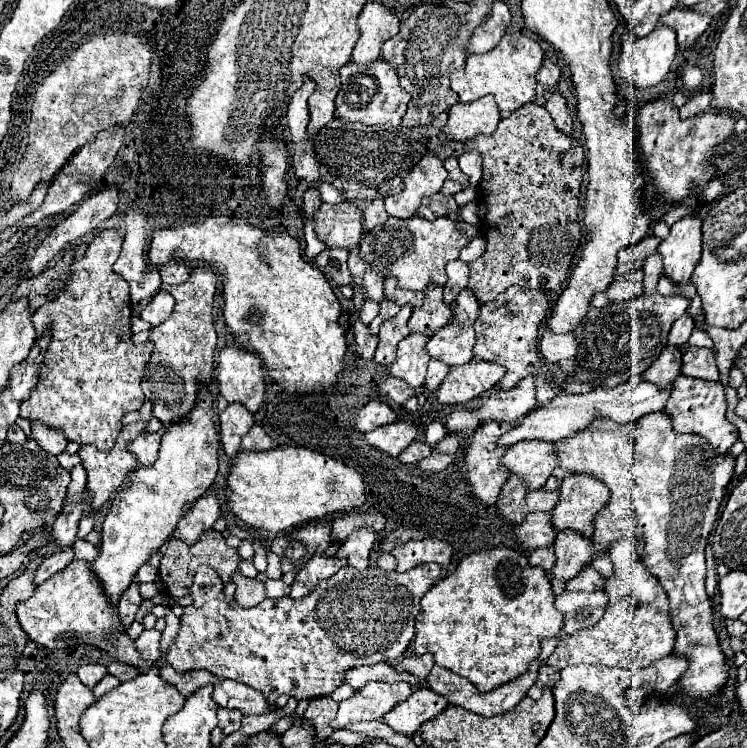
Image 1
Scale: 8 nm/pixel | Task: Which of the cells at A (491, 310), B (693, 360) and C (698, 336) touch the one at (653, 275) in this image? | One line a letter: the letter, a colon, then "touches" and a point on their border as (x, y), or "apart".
A: apart
B: apart
C: apart

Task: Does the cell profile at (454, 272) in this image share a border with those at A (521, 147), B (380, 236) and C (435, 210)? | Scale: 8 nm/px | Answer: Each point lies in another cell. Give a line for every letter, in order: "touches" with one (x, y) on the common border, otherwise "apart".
A: touches (468, 276)
B: touches (446, 272)
C: apart

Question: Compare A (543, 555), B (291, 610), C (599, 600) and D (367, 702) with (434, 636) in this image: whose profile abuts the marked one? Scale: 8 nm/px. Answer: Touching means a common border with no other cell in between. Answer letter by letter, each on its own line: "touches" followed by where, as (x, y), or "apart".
A: touches (535, 565)
B: touches (419, 607)
C: touches (559, 610)
D: apart

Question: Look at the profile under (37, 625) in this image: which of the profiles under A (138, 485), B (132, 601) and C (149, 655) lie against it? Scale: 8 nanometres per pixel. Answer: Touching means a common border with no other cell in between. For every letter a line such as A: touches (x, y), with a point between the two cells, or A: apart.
A: touches (101, 586)
B: touches (120, 618)
C: touches (138, 654)

